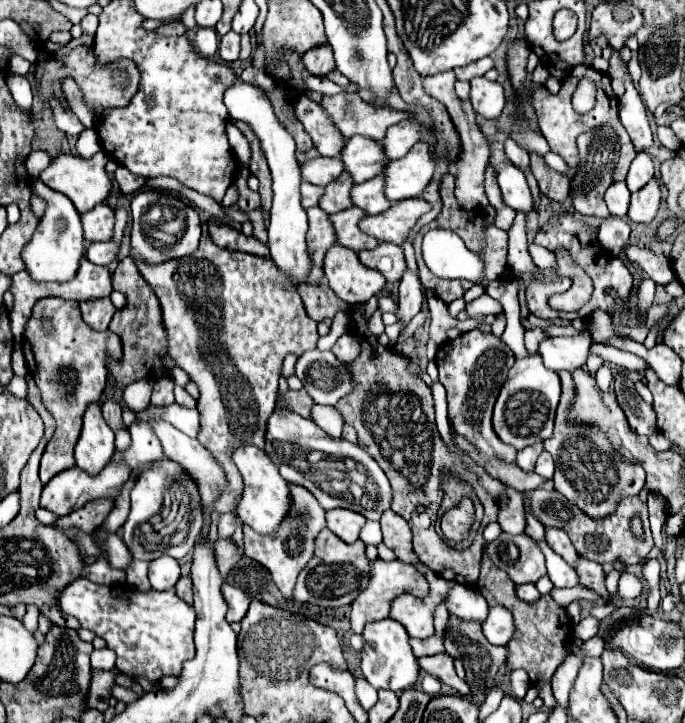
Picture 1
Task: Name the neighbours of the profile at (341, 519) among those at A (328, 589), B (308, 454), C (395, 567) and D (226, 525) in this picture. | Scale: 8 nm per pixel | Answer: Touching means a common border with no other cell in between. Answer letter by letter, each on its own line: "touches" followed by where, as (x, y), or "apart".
A: touches (341, 538)
B: touches (350, 509)
C: apart
D: apart

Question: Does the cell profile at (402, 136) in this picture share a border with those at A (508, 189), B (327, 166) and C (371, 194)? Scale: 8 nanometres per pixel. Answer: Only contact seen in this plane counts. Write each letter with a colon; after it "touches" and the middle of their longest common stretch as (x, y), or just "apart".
A: apart
B: apart
C: apart

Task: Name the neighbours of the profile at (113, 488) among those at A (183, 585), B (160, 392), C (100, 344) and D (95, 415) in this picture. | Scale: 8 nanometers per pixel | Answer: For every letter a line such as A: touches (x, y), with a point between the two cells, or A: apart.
A: apart
B: apart
C: touches (57, 474)
D: touches (90, 474)

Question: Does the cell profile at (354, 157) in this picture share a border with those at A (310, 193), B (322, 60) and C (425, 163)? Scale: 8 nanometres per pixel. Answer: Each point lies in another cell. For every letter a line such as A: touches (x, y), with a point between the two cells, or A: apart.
A: apart
B: apart
C: touches (385, 166)

